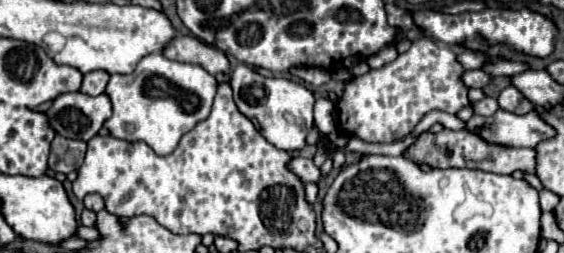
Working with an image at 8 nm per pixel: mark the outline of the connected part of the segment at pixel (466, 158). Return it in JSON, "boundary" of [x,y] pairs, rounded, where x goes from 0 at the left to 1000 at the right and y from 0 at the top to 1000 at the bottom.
{"boundary":[[[785,510],[775,534],[771,526],[750,526],[743,557],[725,581],[715,605],[722,628],[732,628],[736,644],[754,644],[761,660],[775,668],[796,668],[796,660],[832,660],[832,668],[853,668],[867,684],[885,684],[885,692],[906,692],[910,676],[927,676],[949,692],[949,652],[952,652],[952,605],[949,589],[910,589],[895,573],[867,573],[867,557],[853,557],[842,526],[832,518],[796,518]]]}

